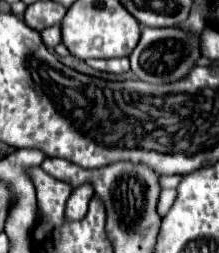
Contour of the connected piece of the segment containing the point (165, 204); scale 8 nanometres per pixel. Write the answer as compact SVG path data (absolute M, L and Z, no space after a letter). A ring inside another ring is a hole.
M161 190L159 194L159 216L163 218L175 200L175 190Z

